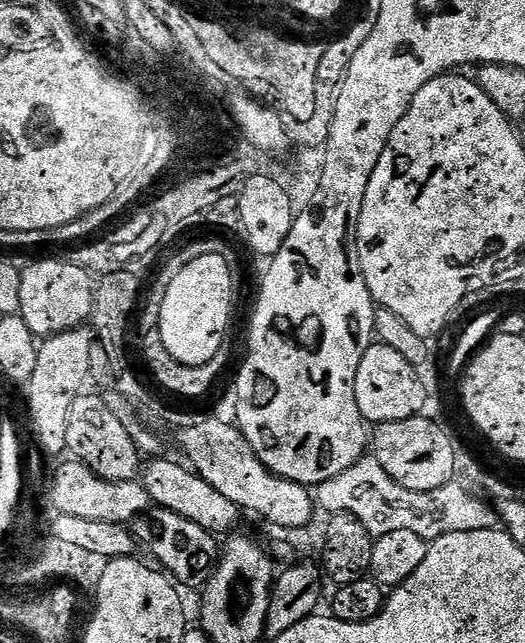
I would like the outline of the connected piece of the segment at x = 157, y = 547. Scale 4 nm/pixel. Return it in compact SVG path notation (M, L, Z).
M150 506L140 516L132 519L130 531L137 545L141 549L145 548L157 560L155 563L177 585L192 584L199 576L207 577L218 563L217 537L211 532L202 530L198 522L190 522L190 518L182 518L182 514L174 514L174 510Z

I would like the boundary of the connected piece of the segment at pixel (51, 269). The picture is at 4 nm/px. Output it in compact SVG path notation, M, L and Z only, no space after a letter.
M40 258L37 264L25 267L22 271L22 306L19 315L30 326L30 330L37 338L56 336L59 332L68 332L72 328L79 328L91 317L94 304L94 280L89 269L74 266L71 259L52 260L56 258Z

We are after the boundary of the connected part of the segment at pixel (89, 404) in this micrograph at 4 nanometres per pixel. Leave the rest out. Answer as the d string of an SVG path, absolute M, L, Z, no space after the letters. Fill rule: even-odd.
M81 394L74 398L70 414L66 418L66 452L71 459L80 461L94 474L108 480L135 480L142 472L142 453L139 446L126 434L126 426L118 422L108 409L107 399L101 396Z

